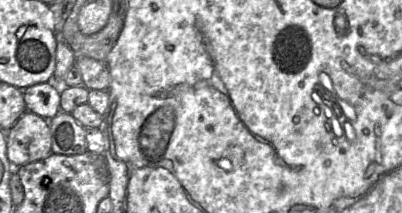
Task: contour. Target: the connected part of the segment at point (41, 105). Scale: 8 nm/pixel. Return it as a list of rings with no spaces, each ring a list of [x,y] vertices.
[[[56,81],[39,83],[23,90],[26,111],[33,112],[46,120],[59,113],[63,84]]]

